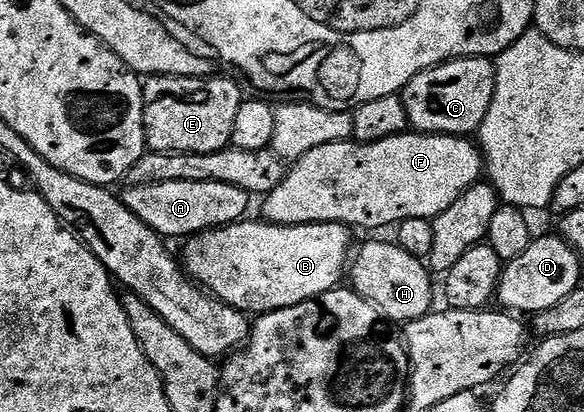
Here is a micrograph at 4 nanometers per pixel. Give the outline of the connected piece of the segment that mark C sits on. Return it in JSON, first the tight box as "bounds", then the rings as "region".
{"bounds":[401,58,496,135],"region":[[[454,58],[451,62],[443,62],[433,67],[432,70],[424,70],[405,85],[401,94],[403,104],[407,108],[410,127],[418,134],[476,135],[487,116],[487,108],[491,108],[491,100],[495,96],[496,75],[496,65],[487,58]]]}

